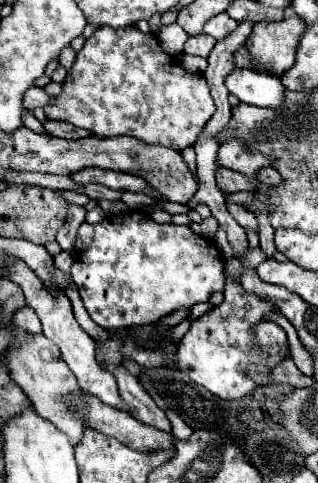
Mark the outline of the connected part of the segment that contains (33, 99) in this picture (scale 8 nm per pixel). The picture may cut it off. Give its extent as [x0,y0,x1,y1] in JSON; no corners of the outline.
[22,87,52,111]

